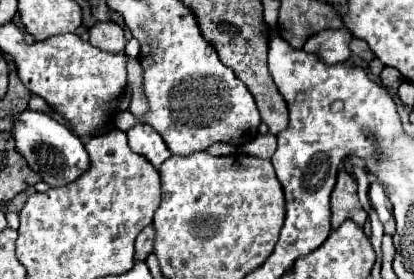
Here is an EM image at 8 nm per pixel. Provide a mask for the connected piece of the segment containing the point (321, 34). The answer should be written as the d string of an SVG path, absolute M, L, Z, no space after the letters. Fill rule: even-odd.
M346 27L338 29L338 31L330 31L330 29L328 31L318 31L304 43L302 49L306 53L322 57L322 61L326 65L344 63L350 57L350 49L348 49L350 39L352 39L352 35Z

